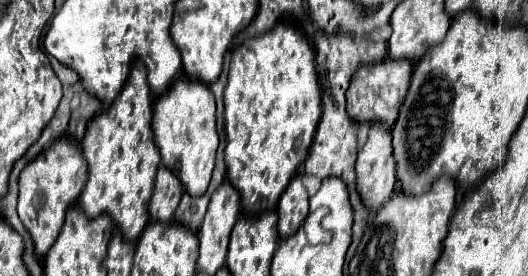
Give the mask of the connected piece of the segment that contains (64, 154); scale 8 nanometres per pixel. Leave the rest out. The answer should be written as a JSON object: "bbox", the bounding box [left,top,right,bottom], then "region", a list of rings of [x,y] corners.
{"bbox":[18,137,88,257],"region":[[[62,137],[54,141],[48,149],[44,149],[34,161],[30,161],[20,173],[20,199],[18,199],[18,215],[26,225],[28,233],[34,239],[34,253],[44,257],[50,245],[56,241],[66,211],[78,203],[82,187],[88,181],[88,165],[82,157],[80,147]]]}

